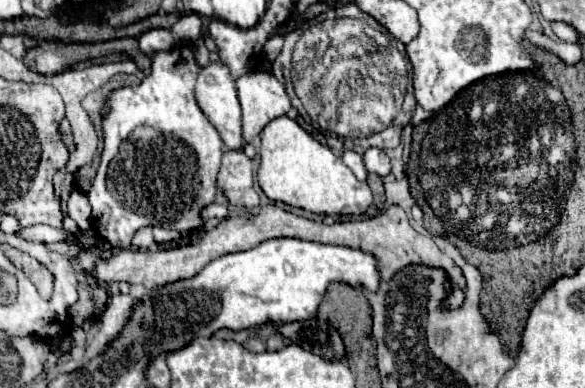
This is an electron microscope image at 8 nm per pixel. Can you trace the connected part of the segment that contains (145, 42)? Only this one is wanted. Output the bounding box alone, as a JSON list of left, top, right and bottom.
[139,30,175,56]

